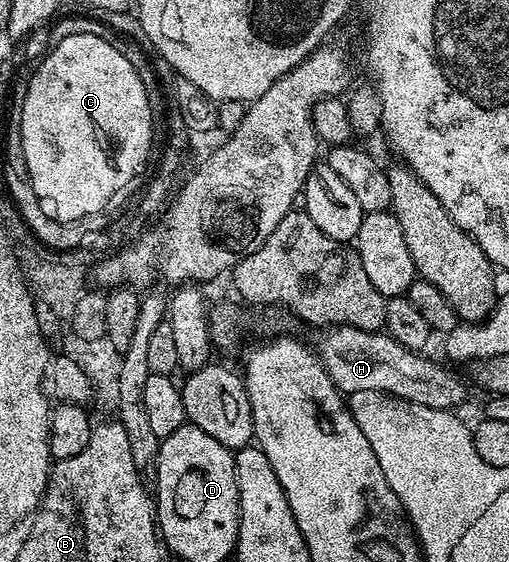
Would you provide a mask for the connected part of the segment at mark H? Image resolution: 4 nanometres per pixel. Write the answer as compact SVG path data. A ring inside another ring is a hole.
M332 326L321 331L318 338L317 353L322 359L322 367L336 384L336 388L343 395L349 396L356 392L382 392L391 394L394 398L403 398L406 402L420 404L429 410L445 410L458 408L466 398L466 386L449 370L449 365L441 366L425 353L404 348L404 344L397 342L392 335L372 330L357 330L351 326Z

